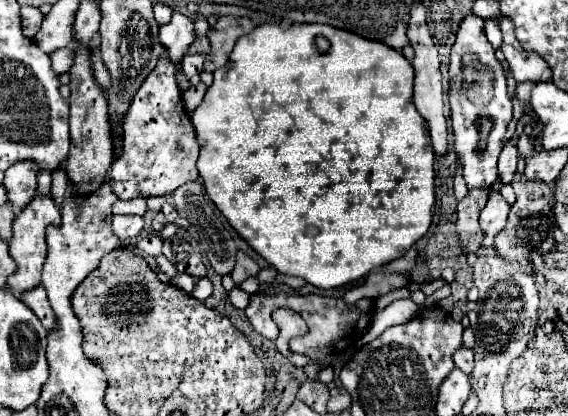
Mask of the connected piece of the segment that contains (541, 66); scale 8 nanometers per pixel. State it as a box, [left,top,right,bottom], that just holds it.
[500,17,552,83]

